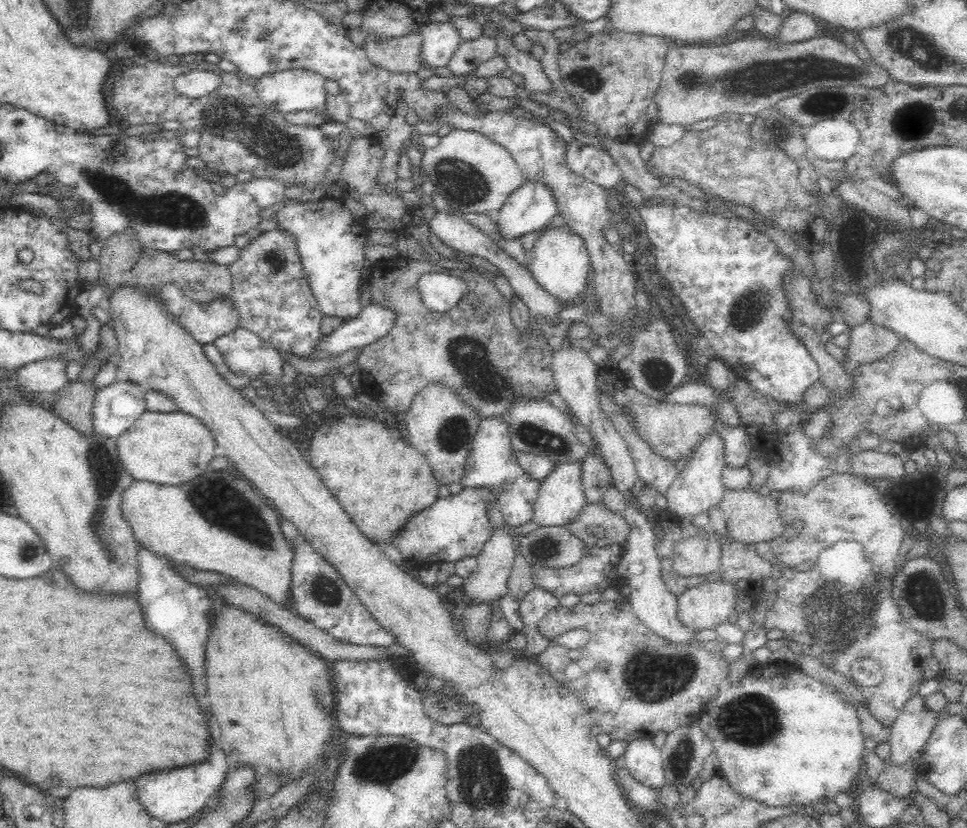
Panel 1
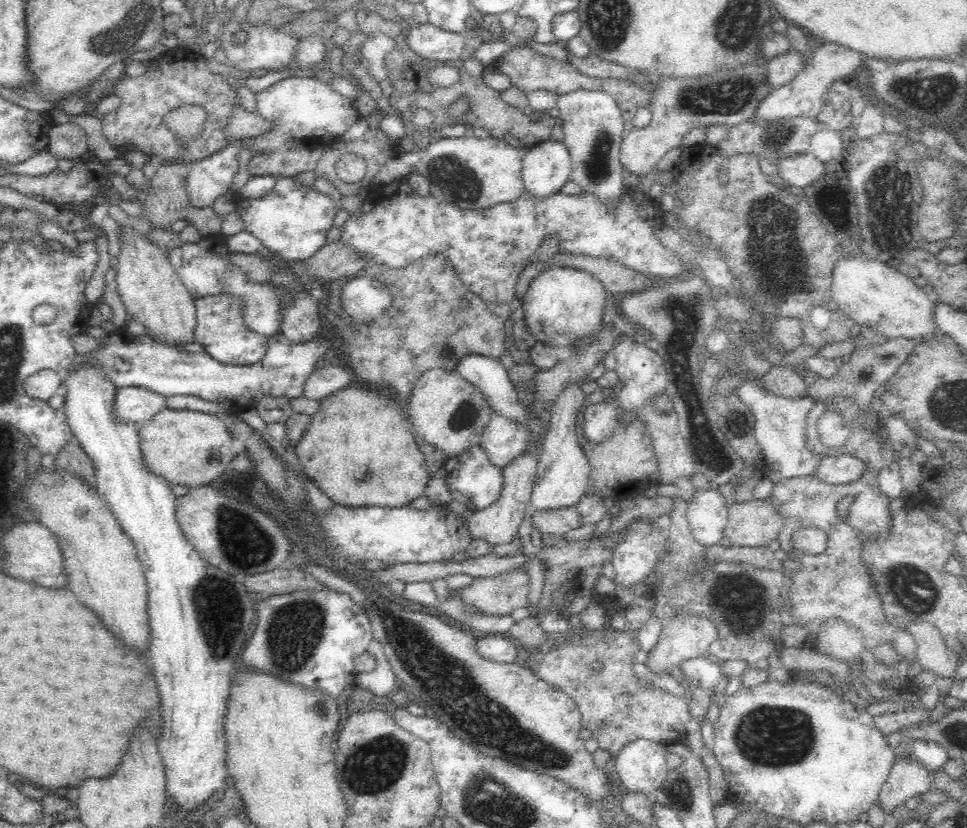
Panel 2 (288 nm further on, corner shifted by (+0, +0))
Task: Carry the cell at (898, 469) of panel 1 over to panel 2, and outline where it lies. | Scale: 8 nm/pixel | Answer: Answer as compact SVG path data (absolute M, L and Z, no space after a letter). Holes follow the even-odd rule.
M824 454L822 462L816 470L816 478L822 480L824 484L844 486L844 484L852 484L852 482L860 480L866 472L868 472L868 464L856 456L850 456L850 454L828 456L828 454Z

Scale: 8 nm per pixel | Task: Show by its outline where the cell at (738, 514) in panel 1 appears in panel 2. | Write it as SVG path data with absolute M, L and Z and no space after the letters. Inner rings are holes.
M750 500L750 502L734 502L728 508L728 524L726 524L726 540L734 546L750 546L768 548L784 528L784 518L768 500Z

